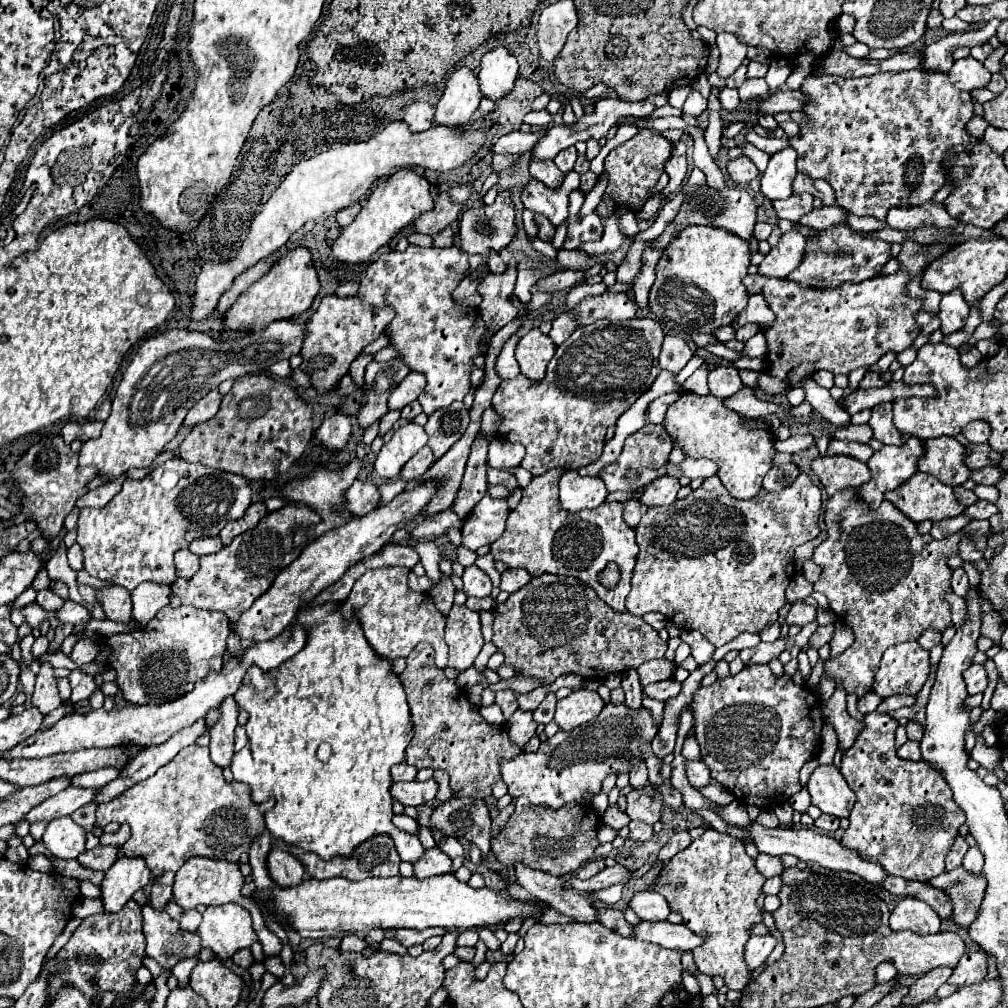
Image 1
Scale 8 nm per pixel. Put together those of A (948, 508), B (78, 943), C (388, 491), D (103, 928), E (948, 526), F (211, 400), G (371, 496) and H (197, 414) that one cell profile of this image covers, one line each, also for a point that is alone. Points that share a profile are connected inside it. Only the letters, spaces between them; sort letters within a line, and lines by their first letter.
A
B D
C
E
F H
G

